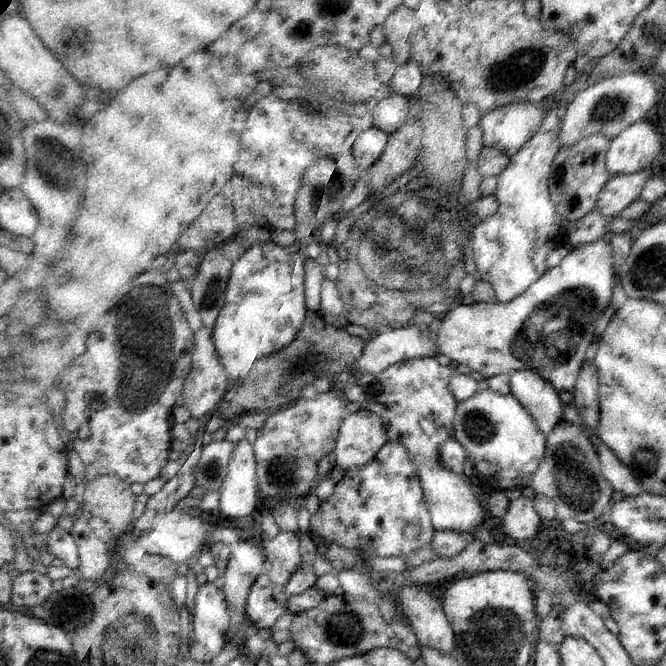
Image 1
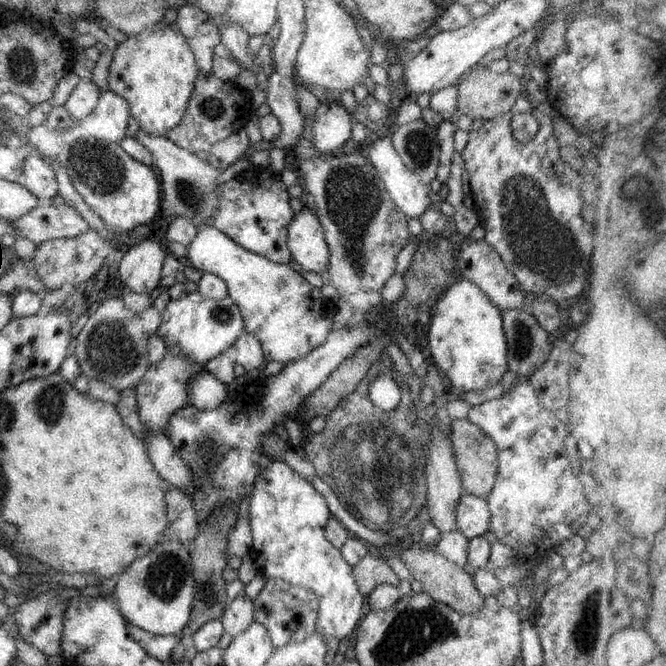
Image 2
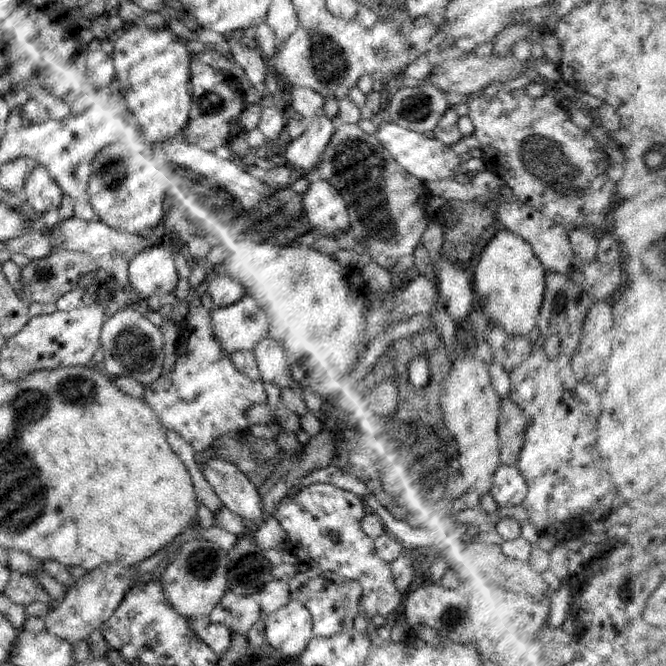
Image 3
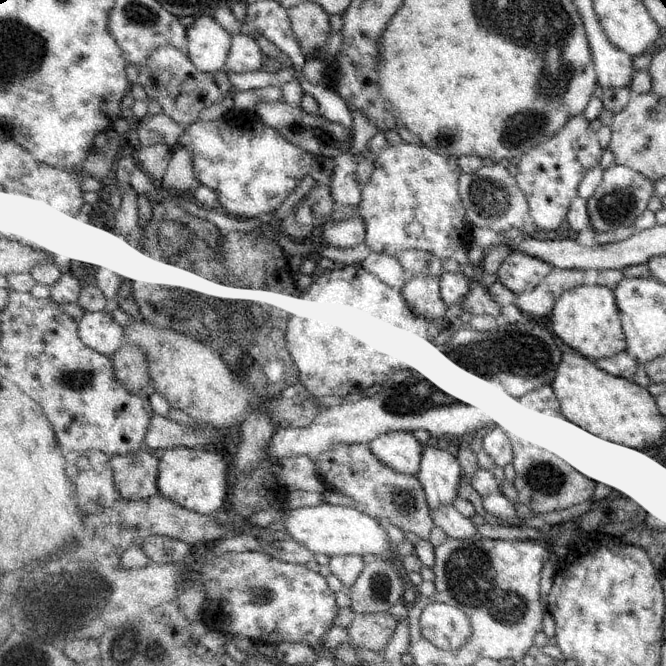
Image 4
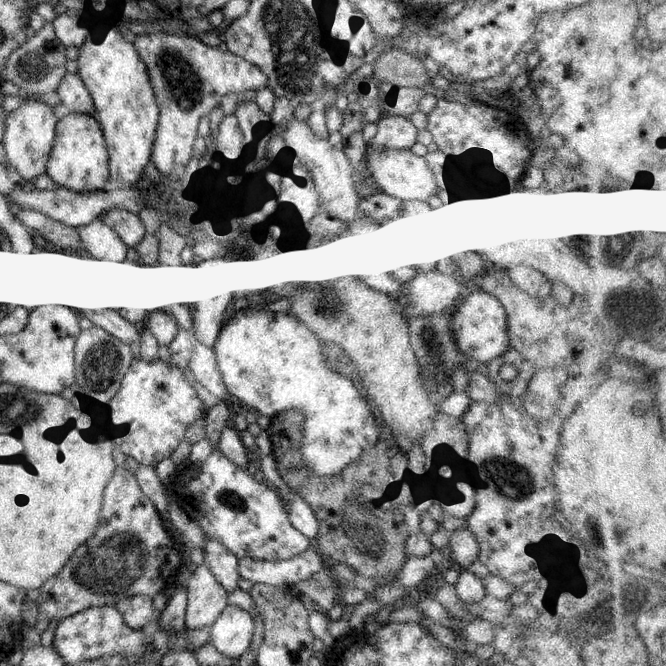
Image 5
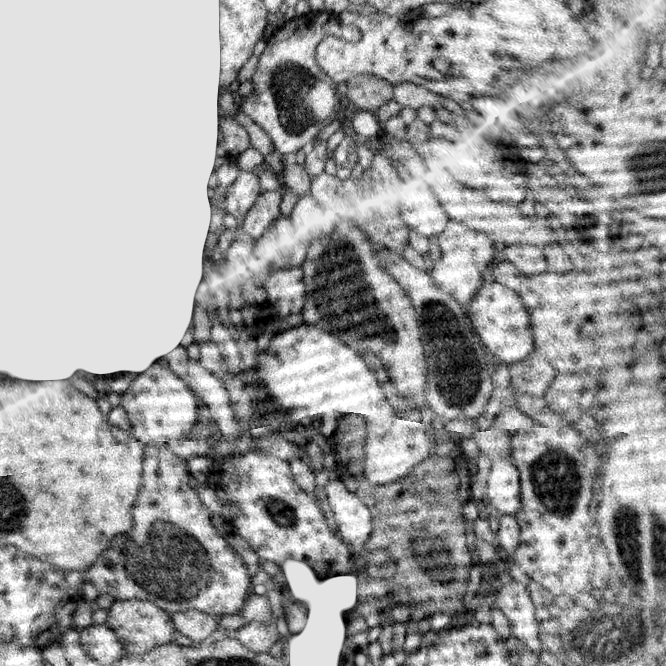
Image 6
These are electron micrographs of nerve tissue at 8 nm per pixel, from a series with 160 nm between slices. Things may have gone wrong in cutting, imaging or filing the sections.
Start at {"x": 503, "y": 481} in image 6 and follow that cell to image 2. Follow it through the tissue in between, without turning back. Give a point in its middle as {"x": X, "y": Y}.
{"x": 473, "y": 514}

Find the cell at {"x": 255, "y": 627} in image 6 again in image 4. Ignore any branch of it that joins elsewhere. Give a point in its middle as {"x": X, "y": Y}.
{"x": 244, "y": 54}

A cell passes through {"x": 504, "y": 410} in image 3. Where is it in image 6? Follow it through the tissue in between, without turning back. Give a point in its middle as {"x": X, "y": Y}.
{"x": 493, "y": 439}

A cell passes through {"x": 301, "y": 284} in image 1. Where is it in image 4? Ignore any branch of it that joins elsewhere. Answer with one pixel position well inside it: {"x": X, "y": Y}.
{"x": 195, "y": 479}

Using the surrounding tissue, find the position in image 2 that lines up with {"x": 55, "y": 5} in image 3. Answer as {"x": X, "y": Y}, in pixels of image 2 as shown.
{"x": 47, "y": 25}

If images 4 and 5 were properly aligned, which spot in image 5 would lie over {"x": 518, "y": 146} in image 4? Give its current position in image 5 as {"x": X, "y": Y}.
{"x": 48, "y": 397}

